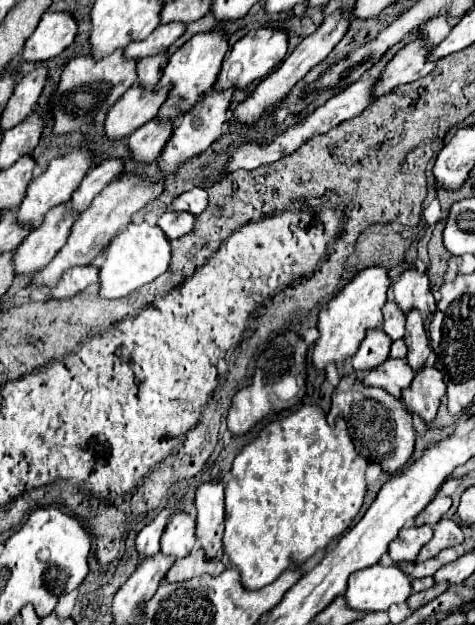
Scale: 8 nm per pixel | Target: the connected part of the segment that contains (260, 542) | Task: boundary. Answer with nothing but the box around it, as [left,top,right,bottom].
[223,406,367,590]

